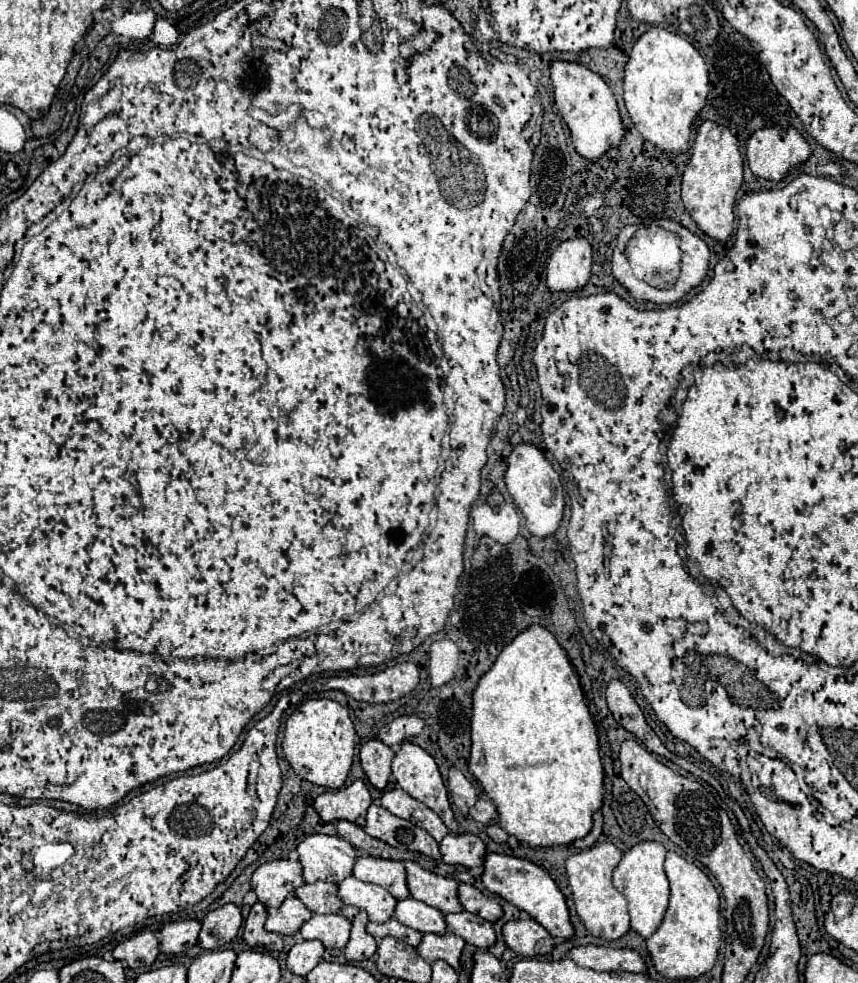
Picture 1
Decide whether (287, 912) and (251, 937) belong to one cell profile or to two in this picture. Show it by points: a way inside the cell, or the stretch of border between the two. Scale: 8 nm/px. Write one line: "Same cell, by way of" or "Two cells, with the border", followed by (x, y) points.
Two cells, with the border (269, 910), (269, 915), (267, 916), (264, 925), (266, 931), (272, 933), (279, 933), (283, 936)

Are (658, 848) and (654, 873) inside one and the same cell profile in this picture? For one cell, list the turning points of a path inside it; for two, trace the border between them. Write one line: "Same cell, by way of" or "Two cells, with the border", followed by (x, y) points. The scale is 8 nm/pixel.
Same cell, by way of (655, 861)

